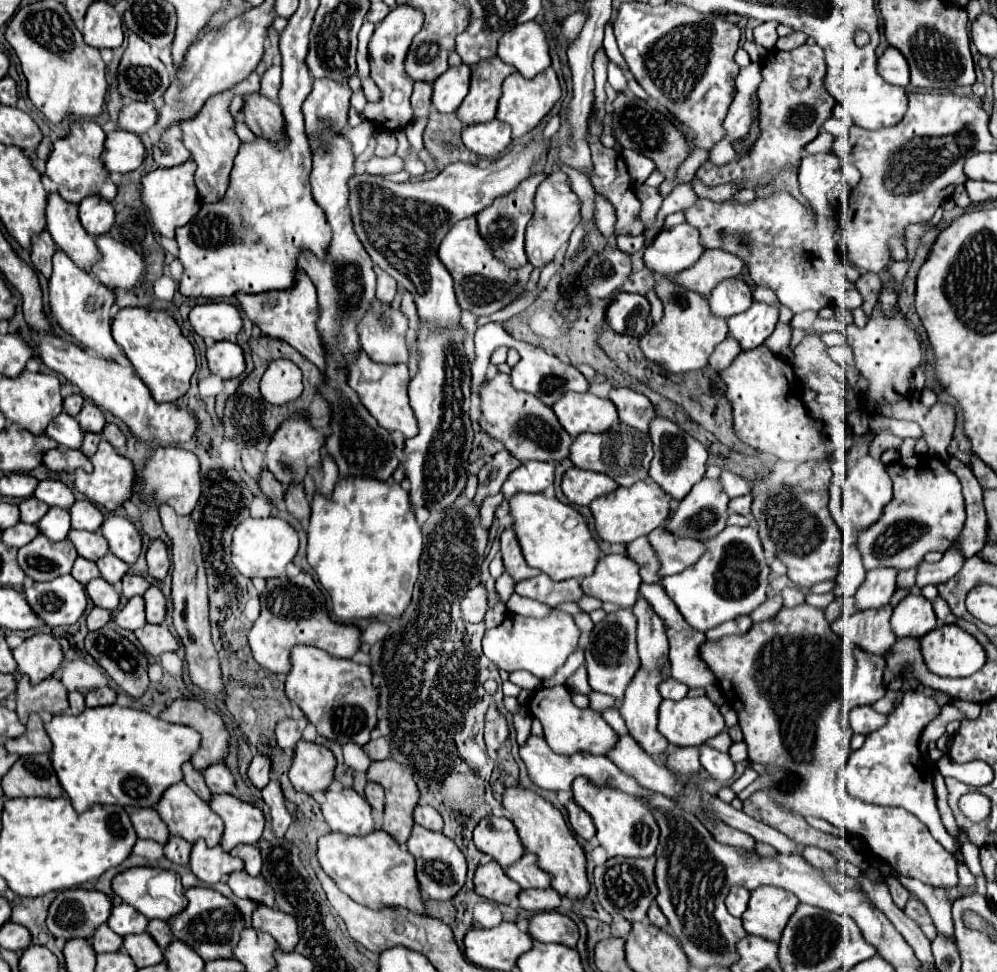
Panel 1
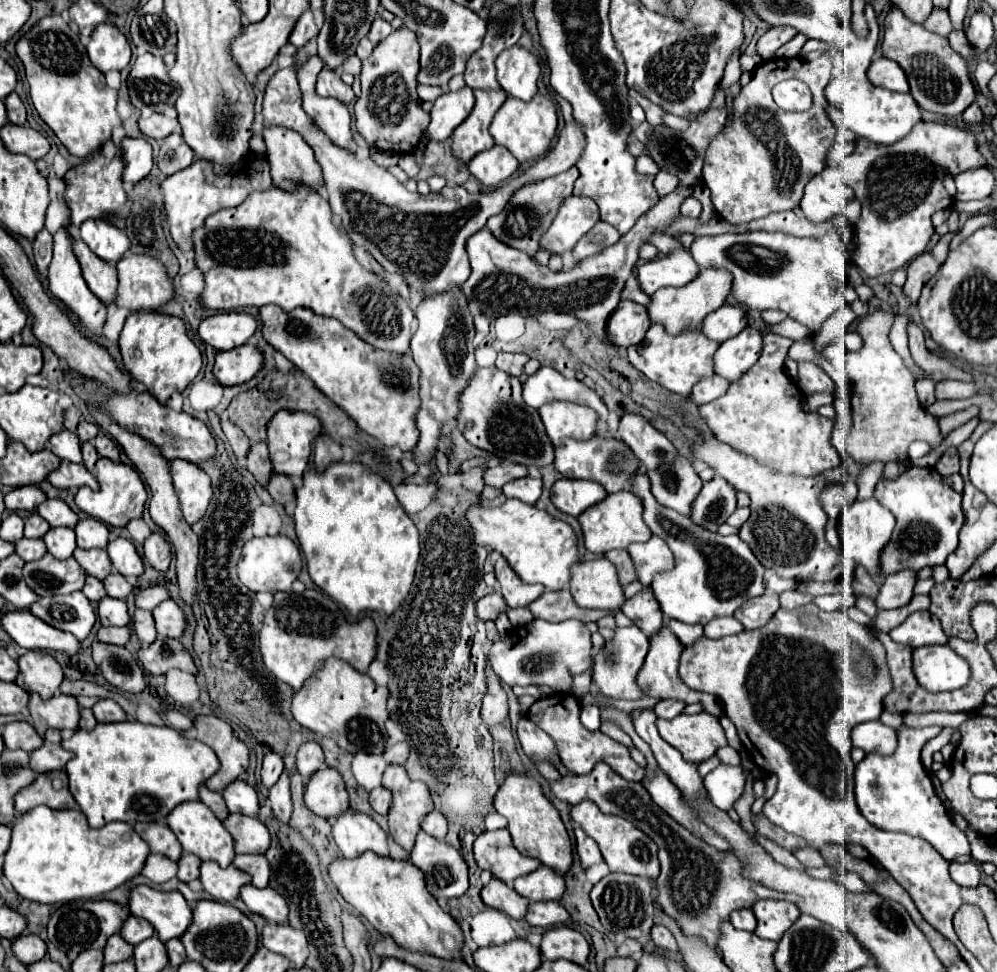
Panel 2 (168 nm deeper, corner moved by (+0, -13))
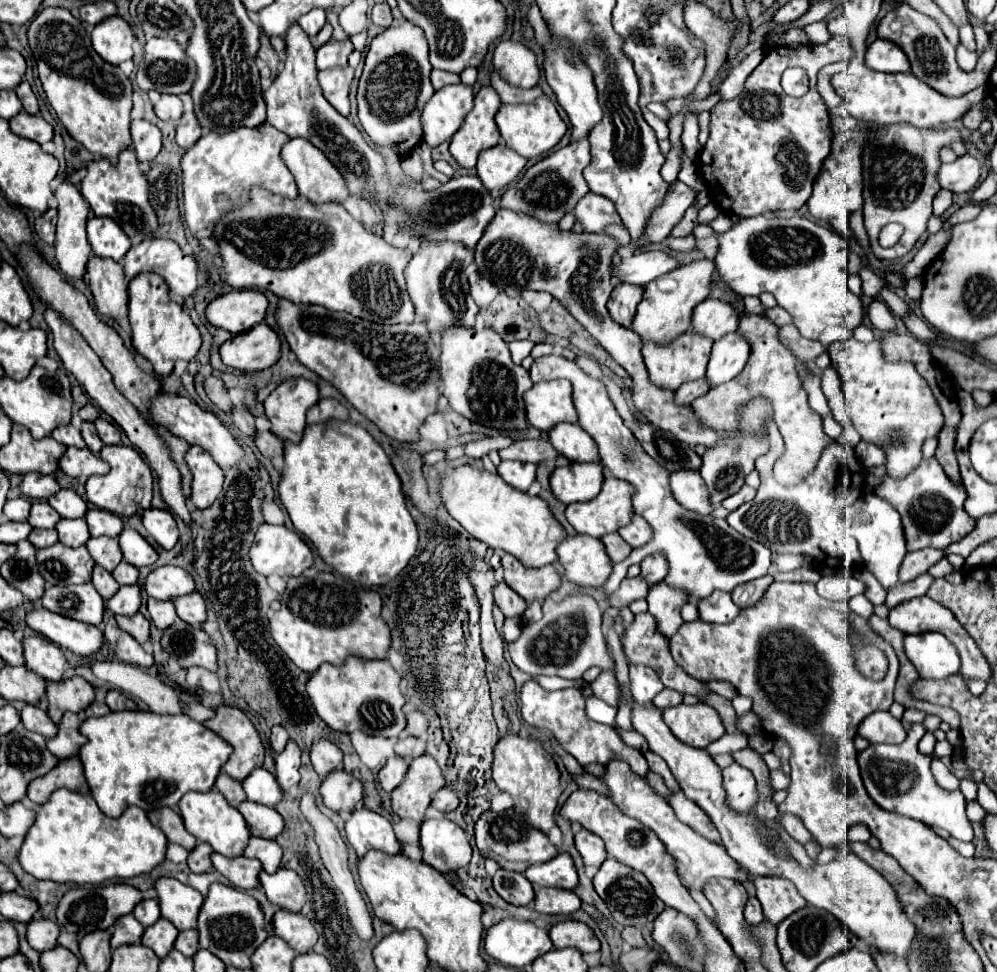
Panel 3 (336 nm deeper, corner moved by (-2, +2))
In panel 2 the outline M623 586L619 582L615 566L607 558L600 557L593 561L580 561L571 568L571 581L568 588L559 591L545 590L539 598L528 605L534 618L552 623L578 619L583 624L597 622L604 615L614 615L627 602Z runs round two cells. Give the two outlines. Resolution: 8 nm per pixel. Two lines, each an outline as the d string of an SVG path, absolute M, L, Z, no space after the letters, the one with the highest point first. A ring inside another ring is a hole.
M604 557L575 564L568 589L574 603L584 609L617 612L628 599L615 566Z
M568 588L559 591L545 590L539 598L528 605L534 618L544 619L552 623L578 619L583 624L597 622L604 615L614 615L614 612L591 610L579 607L574 603Z

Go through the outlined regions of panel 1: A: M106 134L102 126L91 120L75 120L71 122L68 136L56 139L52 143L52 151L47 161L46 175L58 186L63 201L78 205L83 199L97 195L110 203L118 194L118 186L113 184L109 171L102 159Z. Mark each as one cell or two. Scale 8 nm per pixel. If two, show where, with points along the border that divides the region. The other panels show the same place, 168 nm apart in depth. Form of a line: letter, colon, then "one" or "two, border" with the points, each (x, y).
A: one

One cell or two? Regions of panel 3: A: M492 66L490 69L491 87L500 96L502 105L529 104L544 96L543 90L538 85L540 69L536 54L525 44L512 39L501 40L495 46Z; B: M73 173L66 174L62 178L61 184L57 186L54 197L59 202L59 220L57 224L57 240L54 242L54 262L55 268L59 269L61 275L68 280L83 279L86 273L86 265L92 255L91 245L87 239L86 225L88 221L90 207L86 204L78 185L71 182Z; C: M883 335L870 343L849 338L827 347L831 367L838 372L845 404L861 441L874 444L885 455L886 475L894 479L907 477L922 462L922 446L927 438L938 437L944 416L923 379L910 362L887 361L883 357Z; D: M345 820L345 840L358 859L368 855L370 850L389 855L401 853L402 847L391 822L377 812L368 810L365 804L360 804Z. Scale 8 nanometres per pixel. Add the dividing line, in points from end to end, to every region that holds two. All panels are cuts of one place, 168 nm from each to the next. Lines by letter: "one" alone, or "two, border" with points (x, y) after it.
A: two, border (491, 67), (510, 85), (524, 89), (535, 84), (537, 85)
B: one
C: one
D: one

